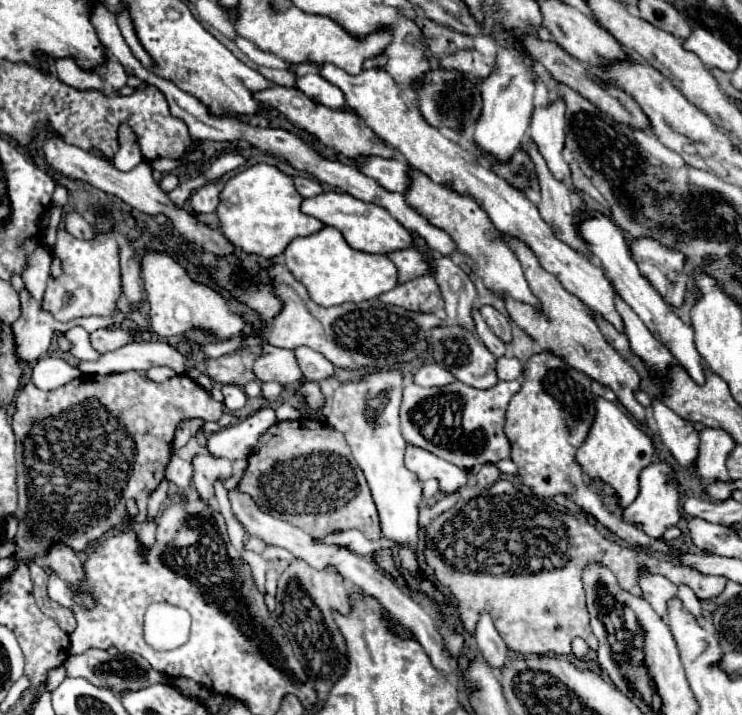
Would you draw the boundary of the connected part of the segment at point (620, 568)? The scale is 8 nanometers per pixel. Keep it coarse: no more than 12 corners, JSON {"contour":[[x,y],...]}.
{"contour":[[509,480],[463,490],[425,558],[463,626],[521,654],[591,650],[585,562],[699,600],[725,578],[603,538]]}

